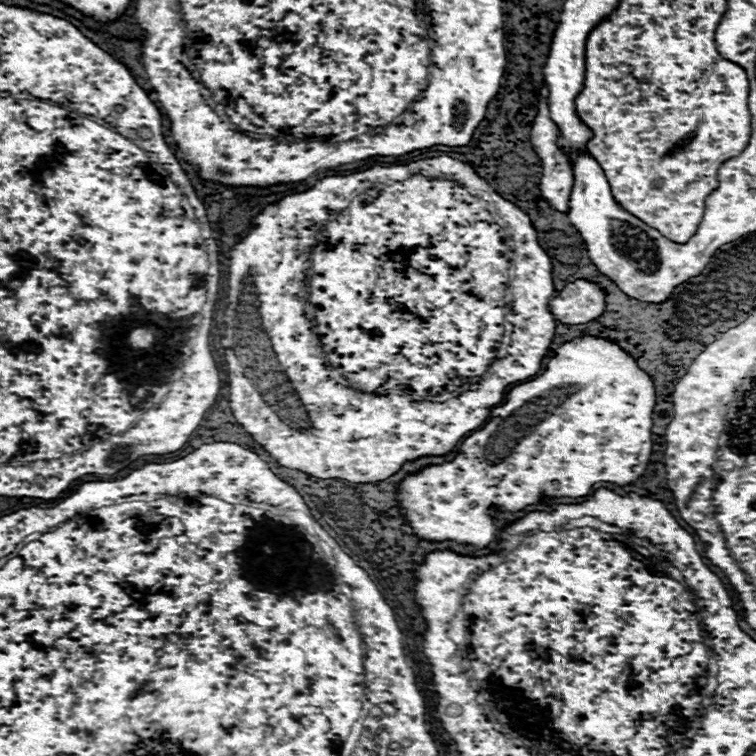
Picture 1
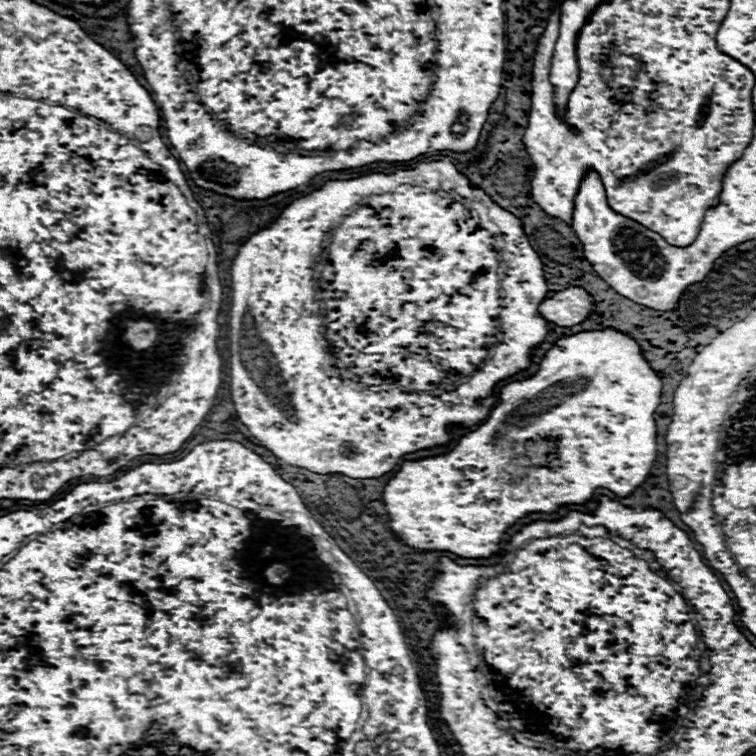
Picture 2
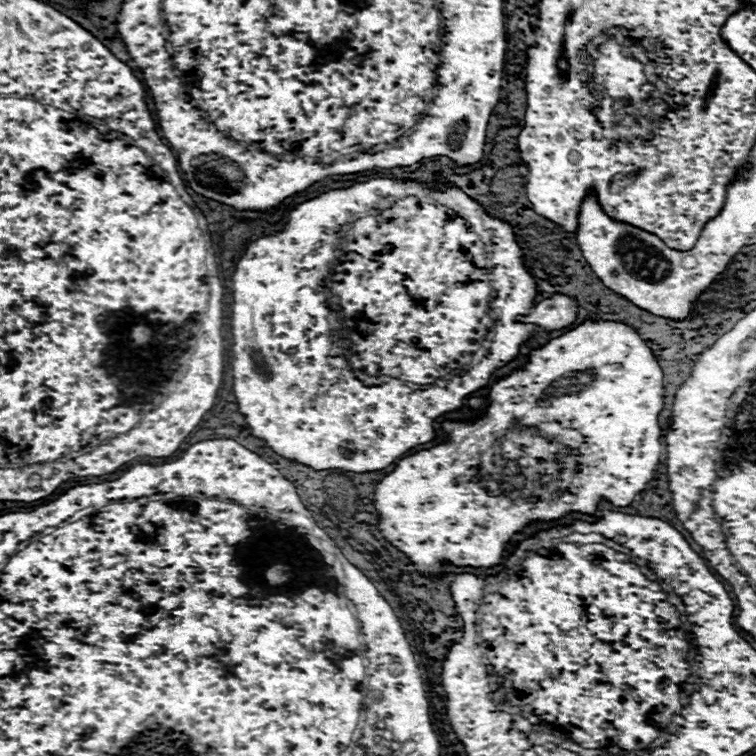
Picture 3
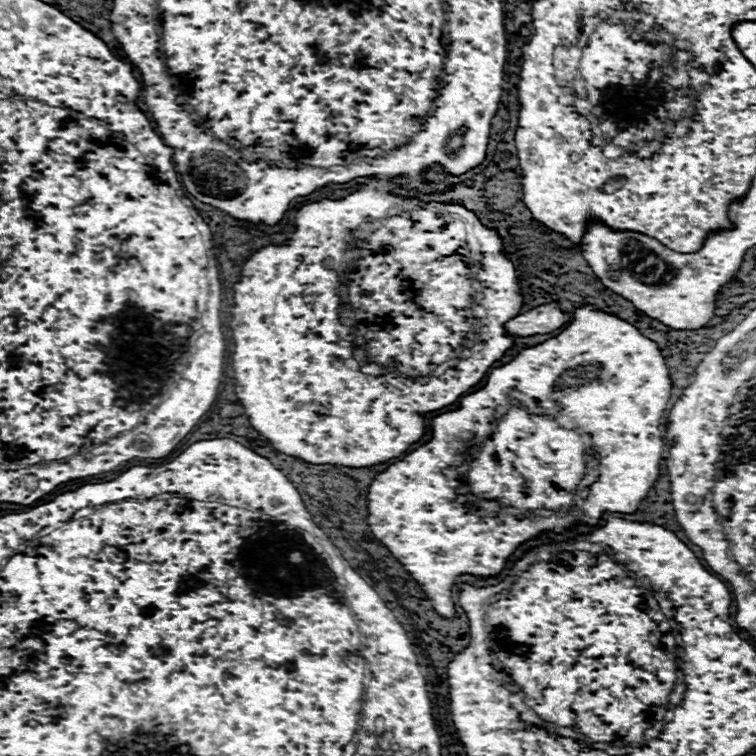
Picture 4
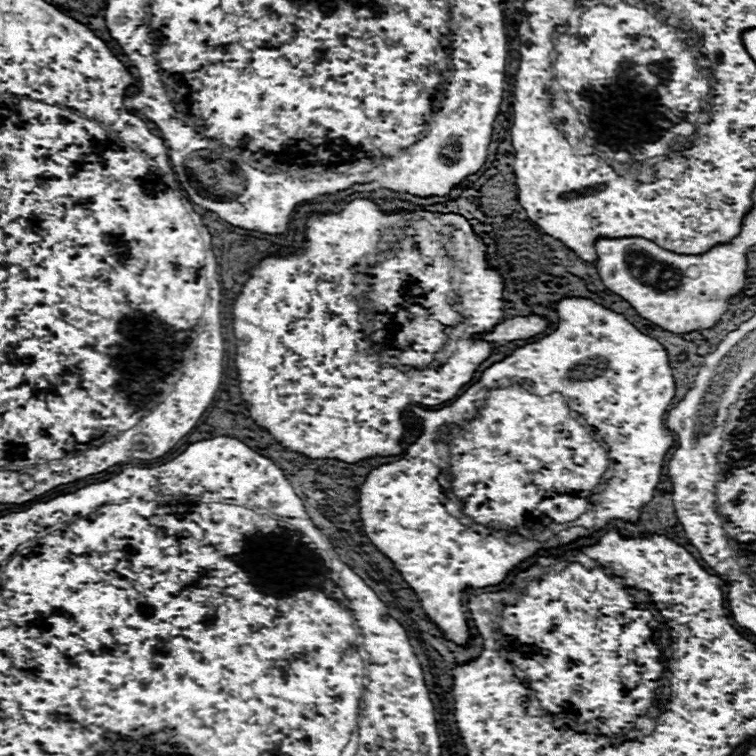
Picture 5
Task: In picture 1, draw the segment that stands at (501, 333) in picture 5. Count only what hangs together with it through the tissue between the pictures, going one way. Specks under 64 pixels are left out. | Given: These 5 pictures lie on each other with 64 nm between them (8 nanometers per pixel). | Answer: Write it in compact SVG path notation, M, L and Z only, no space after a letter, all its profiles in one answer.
M576 280L566 284L566 288L548 302L548 308L560 324L586 324L604 312L604 296L596 284Z

